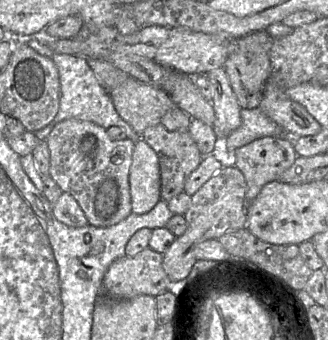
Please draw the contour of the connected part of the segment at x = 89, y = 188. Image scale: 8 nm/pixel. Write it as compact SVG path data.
M66 119L57 123L47 137L50 176L83 210L95 227L115 225L132 213L129 171L135 142L112 140L106 129L91 121Z

